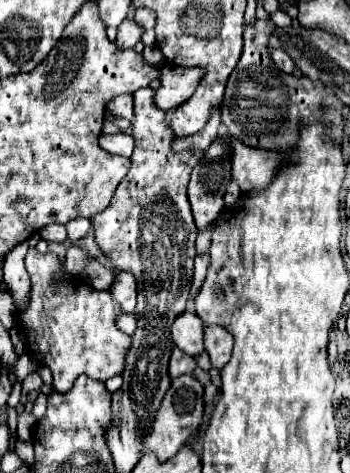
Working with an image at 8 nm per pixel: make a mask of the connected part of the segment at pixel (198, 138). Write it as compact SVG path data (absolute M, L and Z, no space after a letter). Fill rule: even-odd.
M215 106L215 110L211 110L211 118L207 122L207 126L193 134L193 136L187 136L187 138L177 138L175 140L175 150L177 152L183 152L187 148L197 148L197 150L205 150L219 134L219 126L221 126L221 118L219 118L219 110Z

